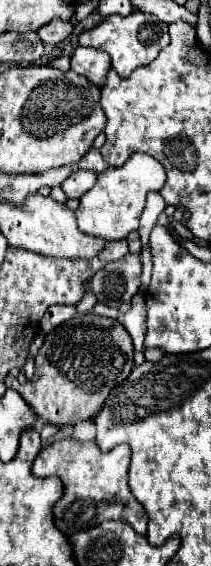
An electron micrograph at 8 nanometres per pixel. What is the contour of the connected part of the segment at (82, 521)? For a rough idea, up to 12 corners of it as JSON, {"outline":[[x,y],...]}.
{"outline":[[53,442],[31,472],[57,476],[53,522],[65,536],[105,520],[147,534],[127,484],[131,450]]}

